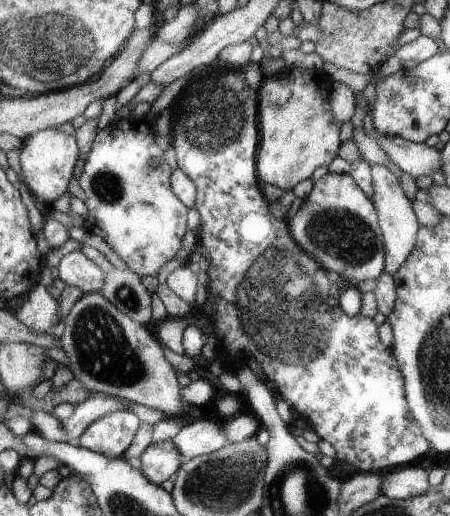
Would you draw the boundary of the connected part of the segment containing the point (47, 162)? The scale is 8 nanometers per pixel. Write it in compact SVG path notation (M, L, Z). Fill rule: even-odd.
M43 129L23 139L20 151L22 179L27 184L36 202L51 207L54 200L67 194L69 180L74 178L73 171L79 152L76 137L58 132L57 129Z

